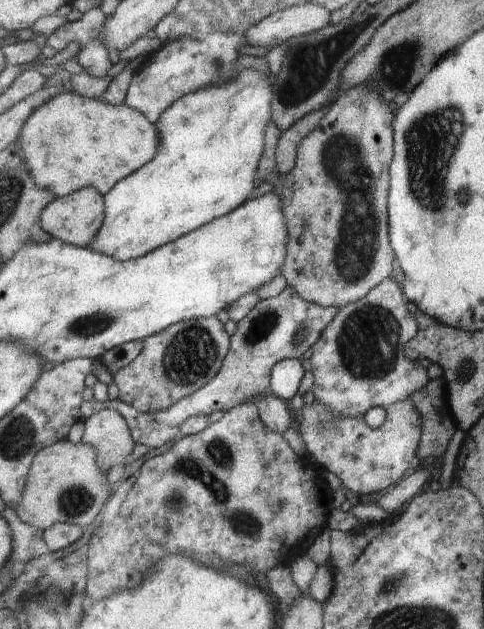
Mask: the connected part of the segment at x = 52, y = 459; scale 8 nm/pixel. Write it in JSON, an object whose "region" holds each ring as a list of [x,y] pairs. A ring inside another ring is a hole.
{"region":[[[68,439],[55,442],[52,446],[43,449],[39,457],[34,457],[35,465],[31,465],[29,481],[27,481],[26,496],[22,505],[17,507],[21,519],[40,531],[50,528],[58,523],[75,524],[89,527],[97,515],[101,515],[101,507],[107,501],[107,477],[102,469],[99,469],[97,449],[94,445],[83,442],[71,443]]]}

